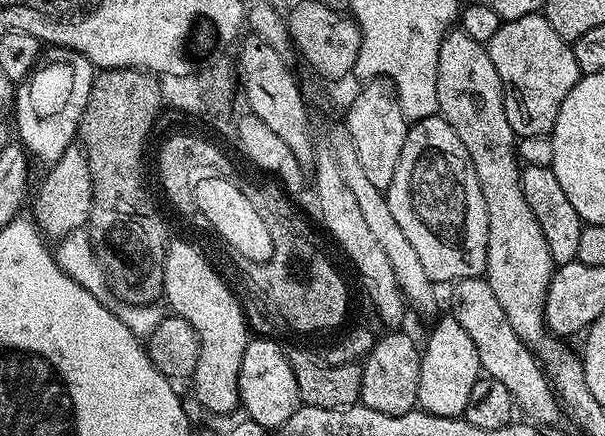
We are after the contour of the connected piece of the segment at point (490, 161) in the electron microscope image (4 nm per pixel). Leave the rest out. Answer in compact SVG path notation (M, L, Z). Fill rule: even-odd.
M462 29L448 31L447 36L441 41L441 49L437 53L437 101L438 114L453 129L453 133L461 137L461 145L465 145L469 153L469 161L473 161L473 169L477 173L481 193L485 197L487 210L485 278L493 289L493 297L501 301L501 309L505 309L505 317L509 317L509 325L513 325L513 333L517 333L517 337L521 337L523 343L540 352L551 351L555 347L556 340L549 334L547 323L543 320L545 297L553 274L549 245L545 241L545 233L541 233L541 225L537 225L537 217L533 217L533 209L529 209L529 201L525 201L521 160L517 154L517 136L509 125L509 117L505 117L501 77L497 77L497 69L493 69L493 61L486 46L473 41L473 37L469 37Z

